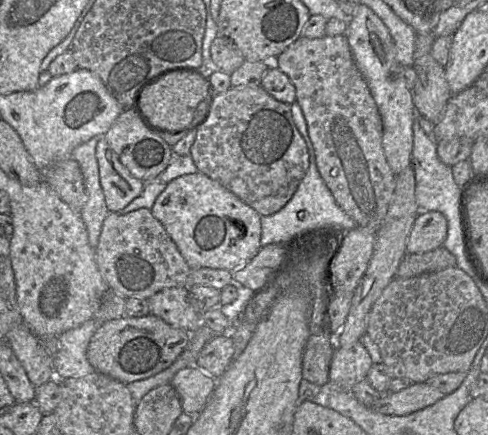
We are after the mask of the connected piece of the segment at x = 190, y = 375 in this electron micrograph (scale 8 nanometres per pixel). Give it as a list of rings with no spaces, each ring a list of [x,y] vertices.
[[[186,367],[174,375],[170,384],[180,398],[181,408],[184,413],[195,416],[202,410],[215,388],[215,378],[198,367]]]

